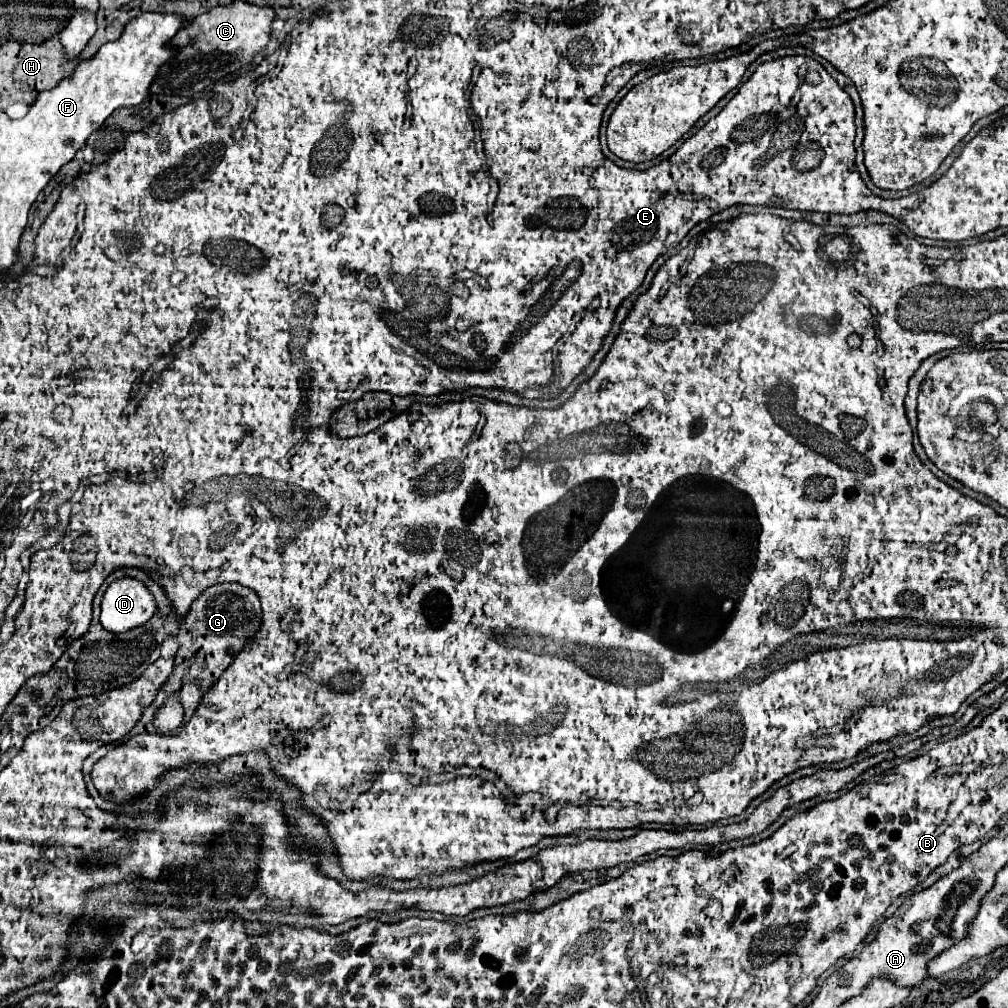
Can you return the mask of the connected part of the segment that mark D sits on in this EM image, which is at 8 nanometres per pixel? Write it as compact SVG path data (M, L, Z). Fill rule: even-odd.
M138 578L114 580L102 598L100 622L110 632L126 632L142 626L156 612L156 600L152 592Z

